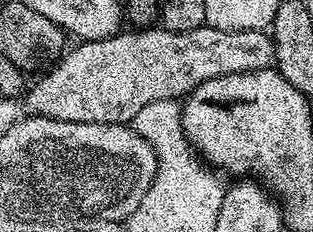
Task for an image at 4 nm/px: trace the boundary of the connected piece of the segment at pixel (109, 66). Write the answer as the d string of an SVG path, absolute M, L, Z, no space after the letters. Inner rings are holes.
M205 24L195 31L167 31L162 27L141 29L138 33L122 31L103 41L75 44L44 74L45 78L25 97L25 113L35 117L50 117L56 121L119 125L131 123L147 103L177 101L193 92L195 87L209 85L216 77L233 77L236 73L257 75L274 64L277 46L272 36L260 29L219 31Z

